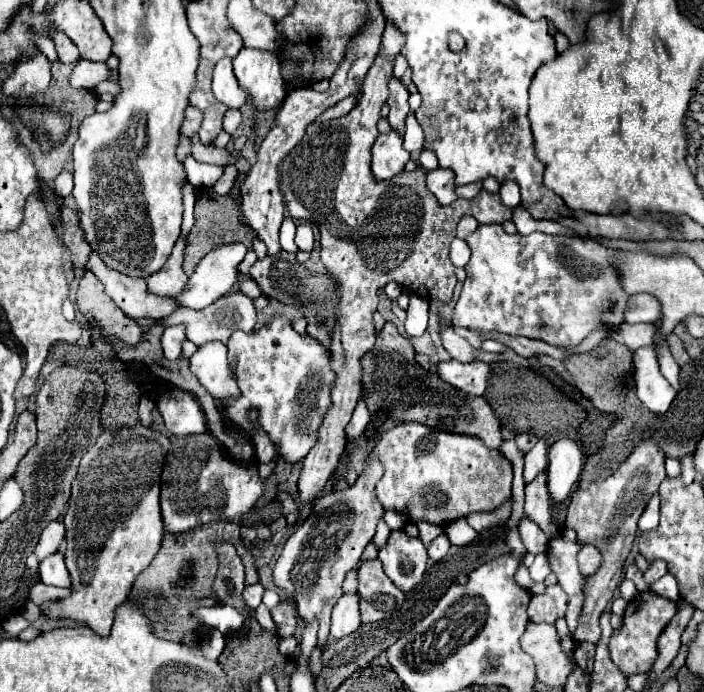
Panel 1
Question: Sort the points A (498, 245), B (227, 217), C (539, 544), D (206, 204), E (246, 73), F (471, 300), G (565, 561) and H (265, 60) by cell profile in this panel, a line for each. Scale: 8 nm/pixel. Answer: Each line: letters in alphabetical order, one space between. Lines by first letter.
A F
B D
C
E H
G

